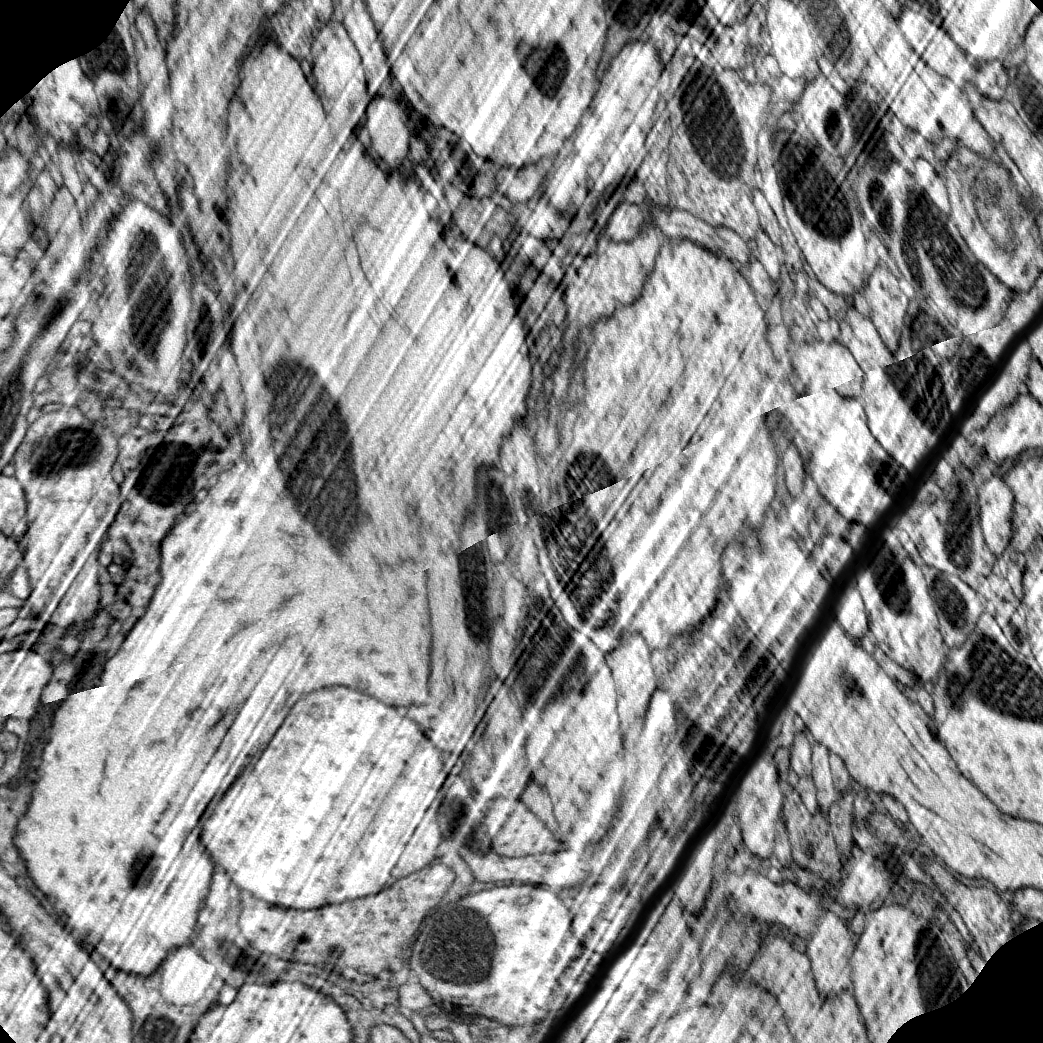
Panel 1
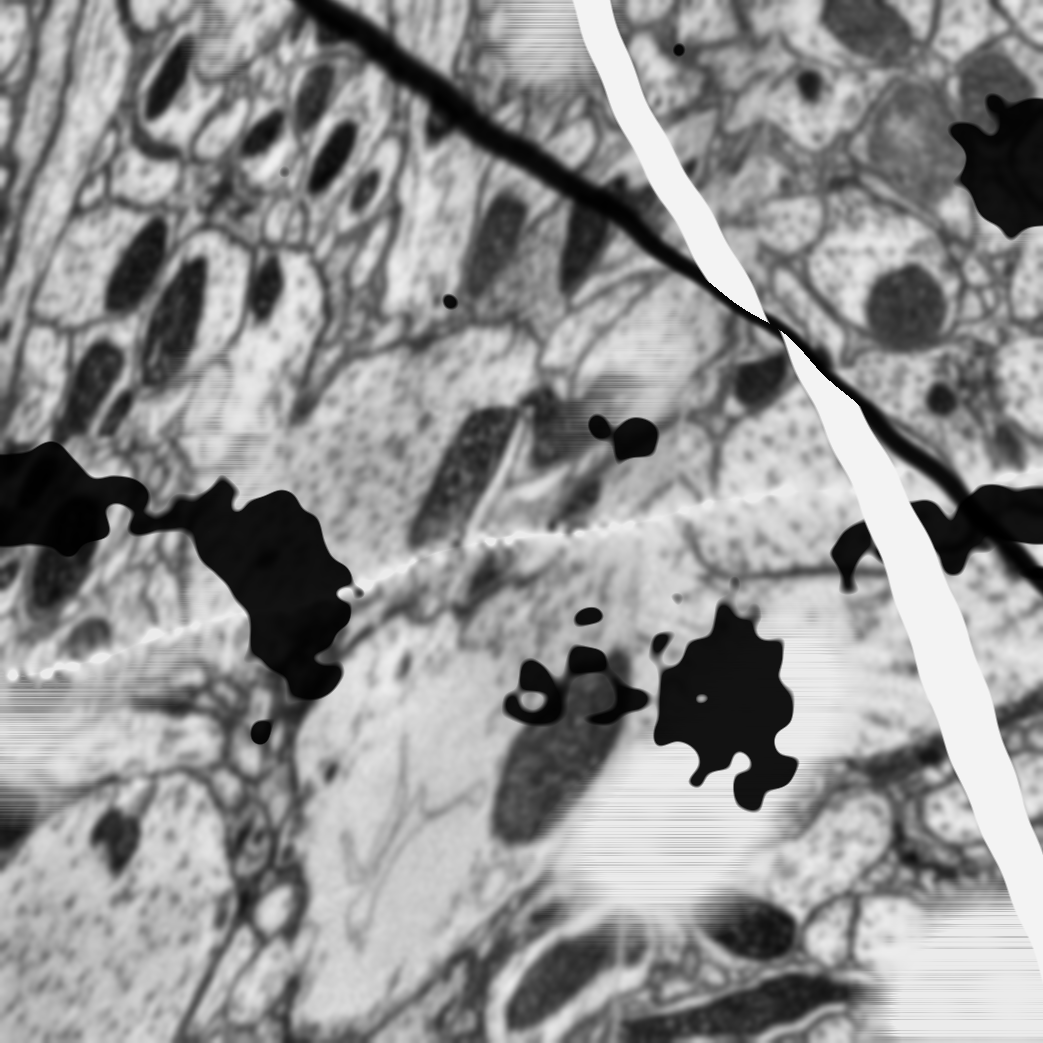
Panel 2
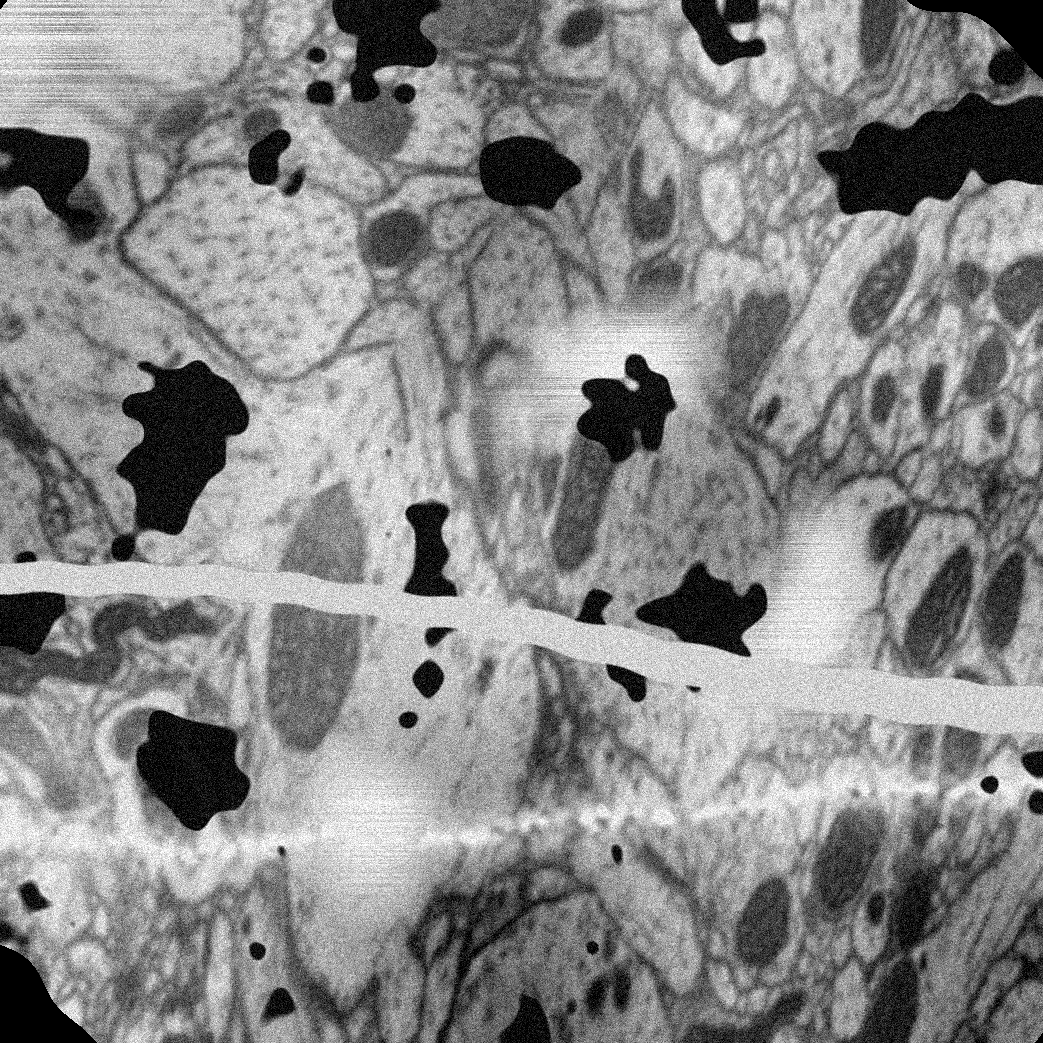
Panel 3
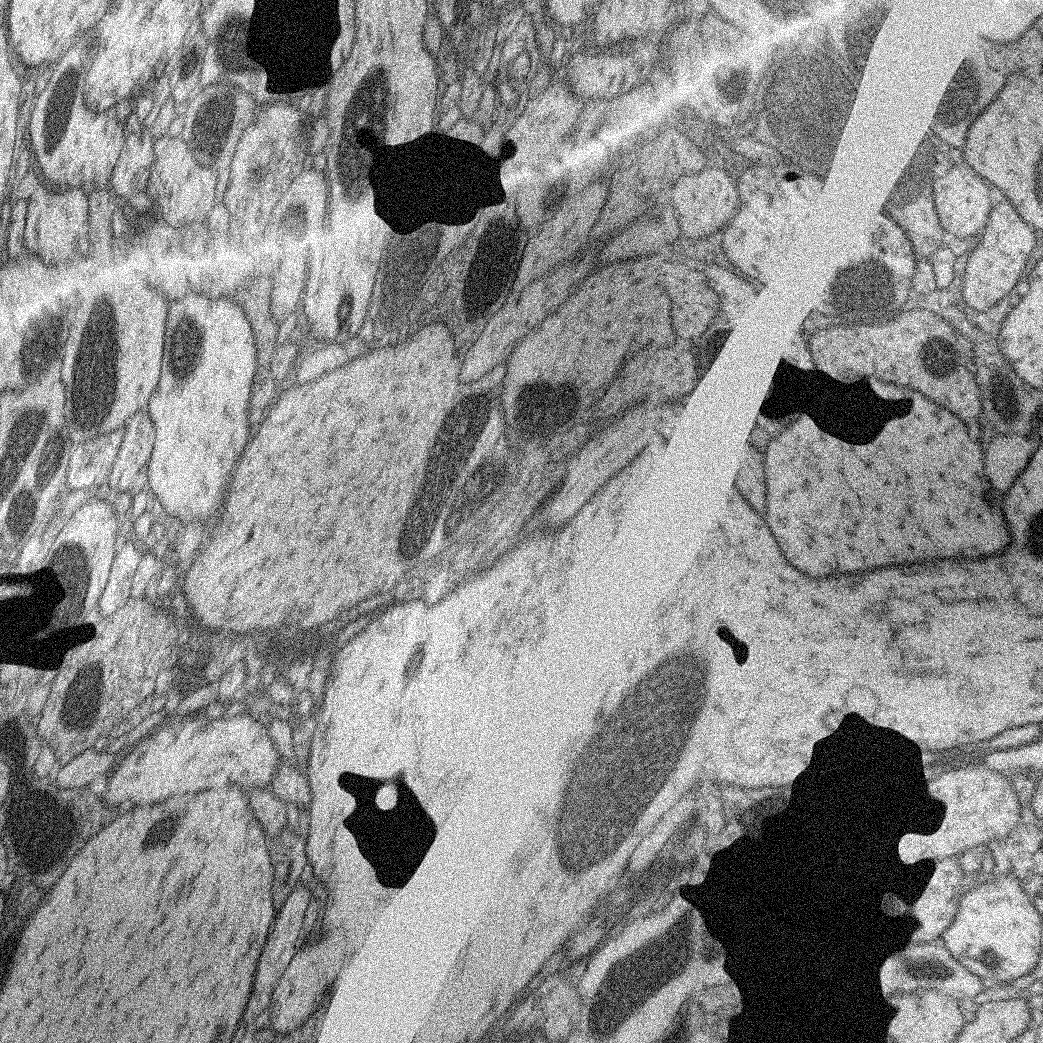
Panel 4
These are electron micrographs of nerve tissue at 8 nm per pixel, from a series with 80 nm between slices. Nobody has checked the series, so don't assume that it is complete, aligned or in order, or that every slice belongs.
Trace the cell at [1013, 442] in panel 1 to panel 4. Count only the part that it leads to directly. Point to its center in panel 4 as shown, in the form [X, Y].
[55, 225]

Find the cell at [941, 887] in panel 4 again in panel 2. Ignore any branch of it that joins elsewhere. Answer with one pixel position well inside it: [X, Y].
[827, 937]

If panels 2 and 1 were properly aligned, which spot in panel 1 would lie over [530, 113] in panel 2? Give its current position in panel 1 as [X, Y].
[806, 814]

